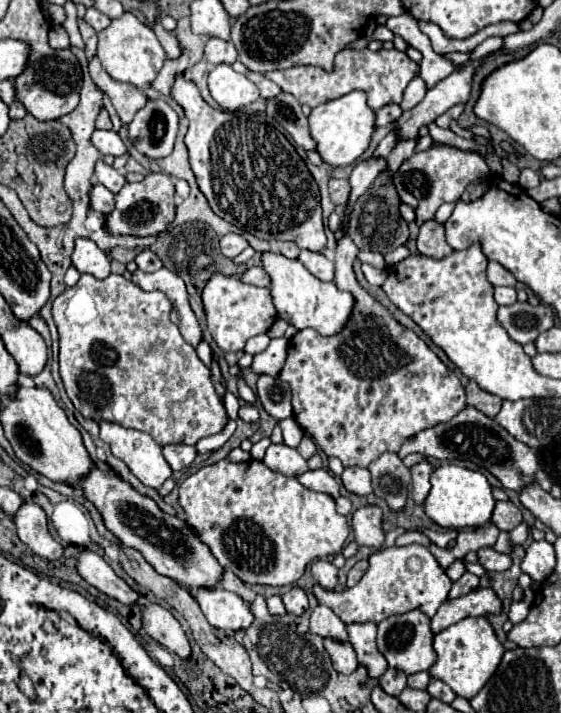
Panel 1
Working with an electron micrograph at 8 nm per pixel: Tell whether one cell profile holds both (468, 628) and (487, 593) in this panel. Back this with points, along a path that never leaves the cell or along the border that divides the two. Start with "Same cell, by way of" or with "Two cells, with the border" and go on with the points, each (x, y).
Two cells, with the border (434, 635), (438, 635), (447, 627), (450, 627), (455, 623), (459, 623), (459, 621), (462, 621), (463, 619), (468, 619), (469, 617), (488, 618)

